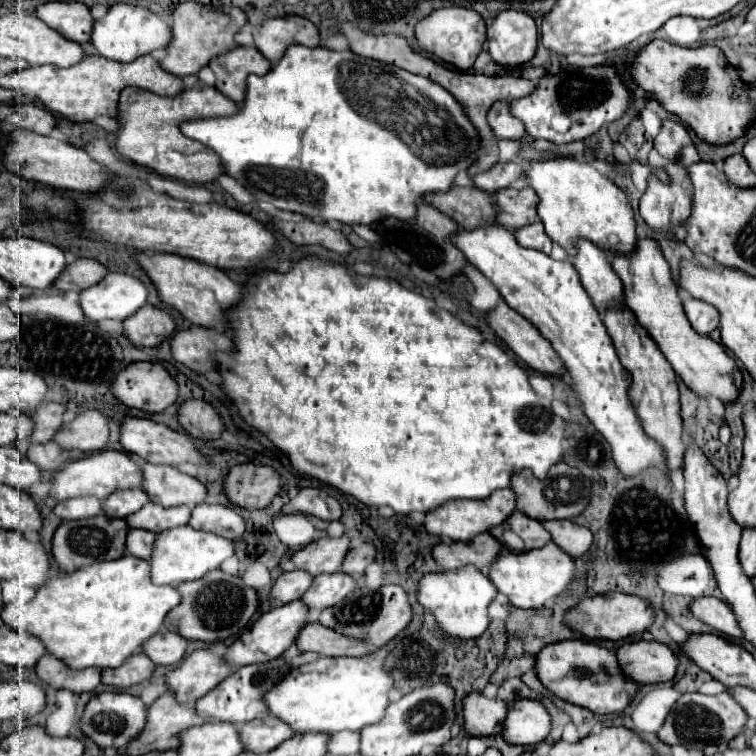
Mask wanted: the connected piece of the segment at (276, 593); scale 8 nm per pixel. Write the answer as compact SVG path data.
M294 569L290 573L282 573L276 583L272 585L272 591L268 595L270 601L274 603L290 603L294 599L300 599L306 589L312 585L314 577L308 575L306 571L300 571L300 569Z

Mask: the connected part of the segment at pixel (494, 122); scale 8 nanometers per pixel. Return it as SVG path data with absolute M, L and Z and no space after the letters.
M494 103L492 109L488 111L488 123L492 127L492 131L496 133L498 139L522 139L526 135L526 127L520 119L514 119L514 115L510 115L510 105L506 109L508 103Z

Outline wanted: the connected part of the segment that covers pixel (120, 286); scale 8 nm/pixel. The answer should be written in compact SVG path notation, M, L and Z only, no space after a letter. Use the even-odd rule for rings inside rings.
M110 273L94 287L80 293L80 307L90 321L124 321L146 303L148 291L136 277Z

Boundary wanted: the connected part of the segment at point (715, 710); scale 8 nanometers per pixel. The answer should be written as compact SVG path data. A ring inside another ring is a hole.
M724 691L720 695L684 693L670 709L664 725L658 729L660 741L666 745L684 745L688 749L704 749L704 745L722 745L742 733L746 725L744 709Z

